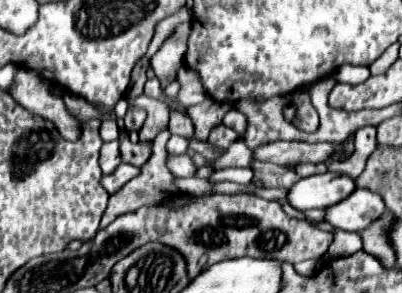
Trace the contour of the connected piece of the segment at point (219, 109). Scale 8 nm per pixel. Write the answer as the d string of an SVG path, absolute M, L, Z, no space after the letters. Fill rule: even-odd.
M212 99L206 100L201 104L187 108L189 116L194 124L194 133L197 139L208 139L213 124L222 123L224 115L234 106L233 103L218 103Z

